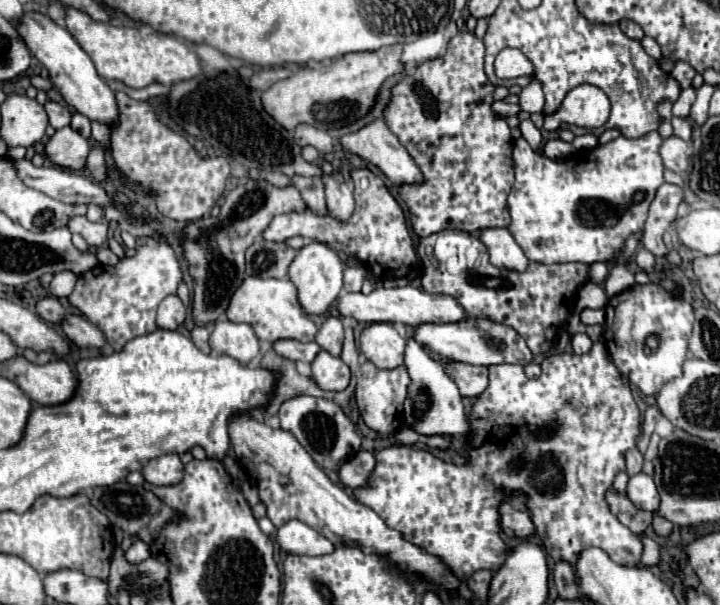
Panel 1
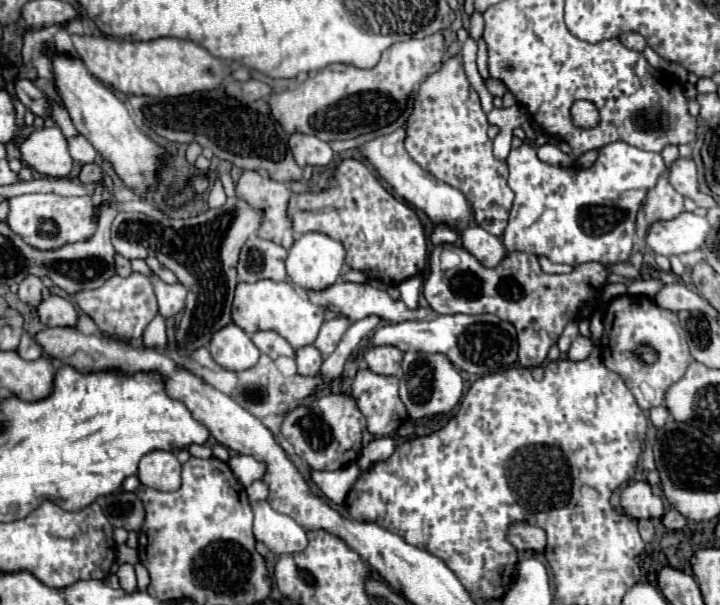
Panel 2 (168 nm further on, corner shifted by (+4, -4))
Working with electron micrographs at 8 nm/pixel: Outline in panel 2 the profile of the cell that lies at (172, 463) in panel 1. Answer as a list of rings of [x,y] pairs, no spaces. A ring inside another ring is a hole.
[[[150,451],[140,461],[138,479],[158,491],[176,491],[180,487],[180,463],[170,451]]]

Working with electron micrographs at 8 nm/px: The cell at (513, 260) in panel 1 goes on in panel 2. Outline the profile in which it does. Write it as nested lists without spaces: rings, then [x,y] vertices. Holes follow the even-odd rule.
[[[478,225],[464,229],[460,237],[462,247],[472,253],[484,267],[496,267],[506,257],[506,247],[502,245],[502,241]]]

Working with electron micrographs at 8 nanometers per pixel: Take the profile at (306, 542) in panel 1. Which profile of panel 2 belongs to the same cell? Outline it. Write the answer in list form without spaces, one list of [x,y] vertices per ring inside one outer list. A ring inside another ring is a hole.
[[[266,501],[254,503],[252,511],[256,541],[262,541],[274,555],[296,553],[306,547],[306,533],[294,519],[274,511]]]

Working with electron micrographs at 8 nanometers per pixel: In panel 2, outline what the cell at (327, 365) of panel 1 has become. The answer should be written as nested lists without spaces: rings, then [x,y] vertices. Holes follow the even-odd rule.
[[[314,345],[300,347],[296,351],[296,365],[298,365],[298,373],[300,375],[316,377],[318,371],[320,371],[320,365],[322,365],[322,355]]]

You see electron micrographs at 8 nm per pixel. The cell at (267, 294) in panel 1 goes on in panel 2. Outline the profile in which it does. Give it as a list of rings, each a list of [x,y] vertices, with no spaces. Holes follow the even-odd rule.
[[[260,279],[256,283],[238,283],[234,303],[232,303],[232,321],[242,327],[246,333],[254,331],[276,331],[284,337],[294,349],[314,343],[318,331],[324,323],[324,309],[310,303],[306,295],[300,295],[290,283]]]

